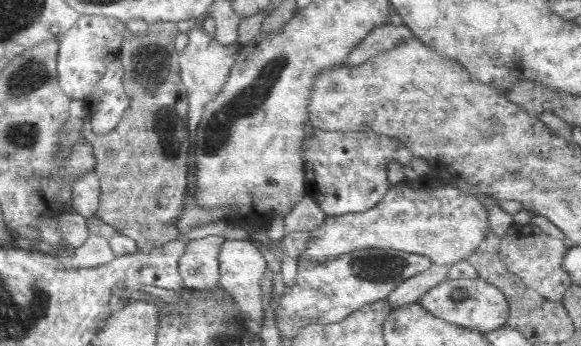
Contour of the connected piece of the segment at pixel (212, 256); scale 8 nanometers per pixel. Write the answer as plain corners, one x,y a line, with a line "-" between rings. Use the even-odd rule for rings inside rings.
208,235
186,244
178,267
186,289
204,290
220,284
219,253
224,242
224,237

